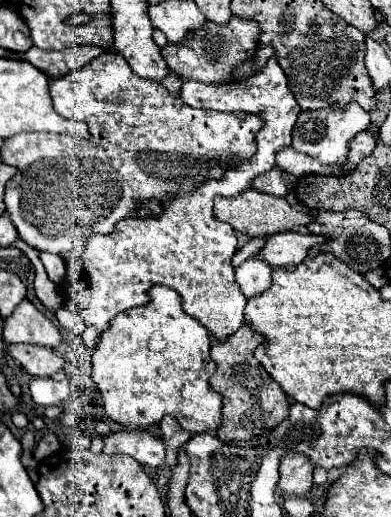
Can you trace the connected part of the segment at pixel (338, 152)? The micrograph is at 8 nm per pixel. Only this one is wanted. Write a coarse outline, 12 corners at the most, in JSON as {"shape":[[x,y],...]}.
{"shape":[[356,103],[304,111],[292,147],[344,163],[348,141],[370,125]]}

